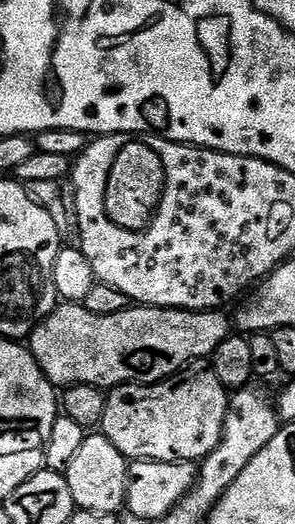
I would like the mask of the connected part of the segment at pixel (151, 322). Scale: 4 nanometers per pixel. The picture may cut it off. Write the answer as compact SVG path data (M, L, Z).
M66 302L35 327L28 337L28 347L38 367L55 386L157 384L173 377L173 372L189 360L213 357L232 332L222 314L218 310L130 306L114 316L97 316L84 306Z

